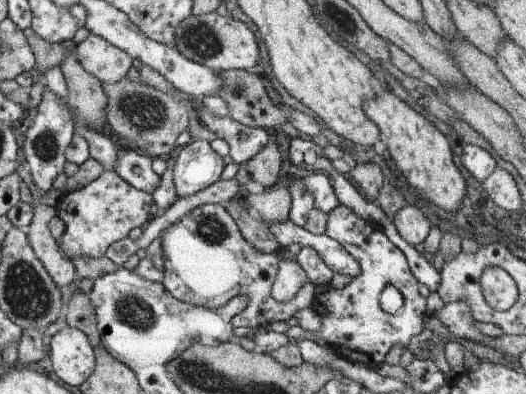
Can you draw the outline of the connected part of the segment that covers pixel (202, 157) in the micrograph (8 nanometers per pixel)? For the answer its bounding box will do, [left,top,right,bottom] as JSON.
[173,139,223,198]

